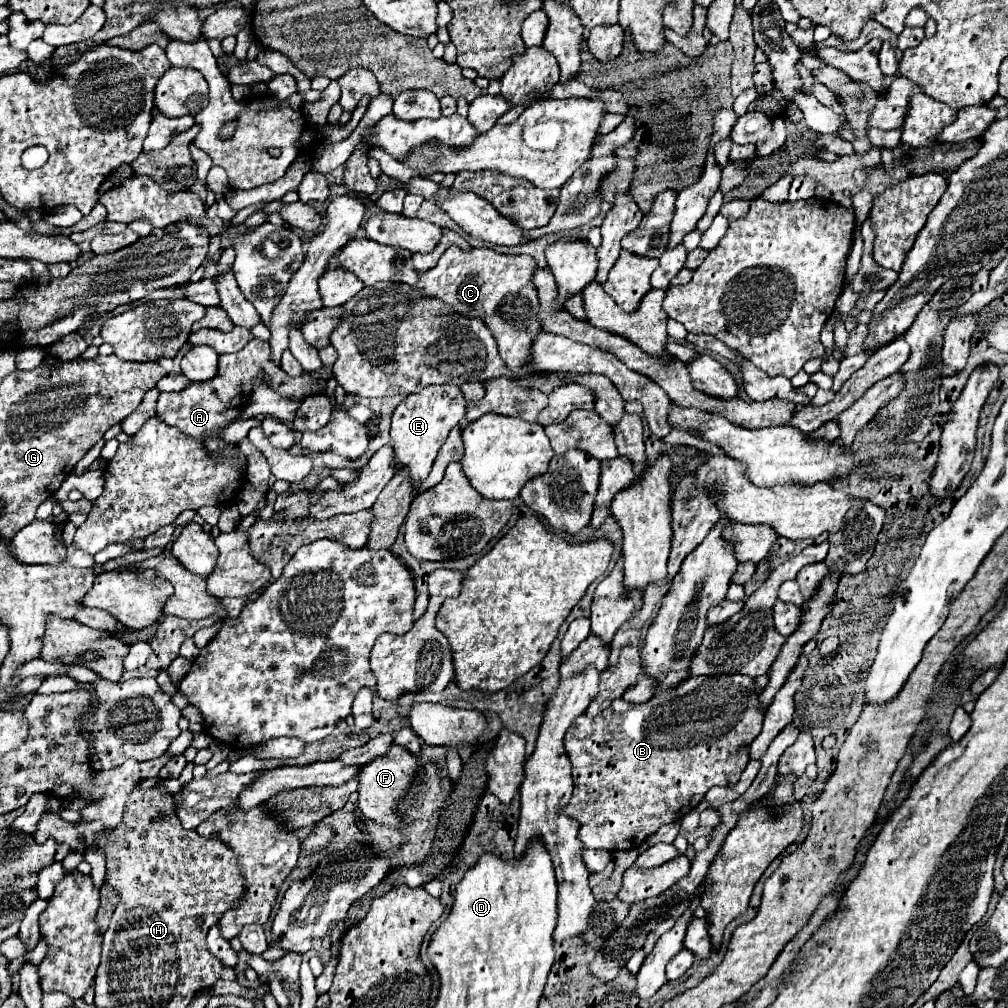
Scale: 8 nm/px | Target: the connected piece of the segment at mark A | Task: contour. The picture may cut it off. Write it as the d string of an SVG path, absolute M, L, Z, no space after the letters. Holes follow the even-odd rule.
M254 338L240 352L222 354L220 360L218 360L218 372L216 372L214 378L210 378L206 382L190 382L180 392L160 392L160 396L156 400L156 416L162 422L166 422L166 424L178 428L180 432L184 432L188 438L200 440L204 450L208 452L208 456L214 462L220 464L224 460L232 460L238 466L240 460L232 458L238 444L226 442L220 436L220 430L224 430L230 422L234 422L246 410L246 406L250 402L250 396L252 396L252 390L258 384L266 384L276 394L288 396L290 400L300 400L308 394L326 394L328 392L326 380L318 378L312 372L304 370L300 376L288 376L280 366L272 364L268 342L262 342L262 340ZM260 374L266 374L268 382Z

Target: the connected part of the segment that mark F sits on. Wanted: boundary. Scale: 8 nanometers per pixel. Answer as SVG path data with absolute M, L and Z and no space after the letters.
M390 744L388 754L374 758L372 762L364 764L358 774L358 808L366 818L372 818L376 822L384 822L390 826L402 826L402 822L394 816L394 806L398 804L400 796L408 790L416 770L420 768L420 762L404 748L398 744Z

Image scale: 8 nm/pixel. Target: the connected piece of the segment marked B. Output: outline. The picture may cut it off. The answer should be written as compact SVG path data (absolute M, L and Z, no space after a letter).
M724 674L724 676L696 676L696 678L688 678L682 684L662 690L658 694L654 694L646 704L632 704L626 702L624 698L616 698L612 700L612 704L600 712L594 718L588 716L580 716L572 722L572 726L566 732L564 738L564 746L566 746L566 754L572 762L572 778L574 778L574 790L572 790L572 798L570 802L562 808L562 812L568 818L574 818L580 824L578 830L578 838L586 848L602 848L602 850L628 850L628 848L638 848L644 838L648 838L650 834L654 834L662 824L670 824L670 822L678 822L688 810L696 808L702 798L704 792L712 786L732 786L740 780L742 770L746 768L748 760L750 760L750 744L752 740L760 734L762 730L762 722L764 722L764 710L760 706L758 700L758 690L756 690L756 682L752 676L744 676L744 674Z

